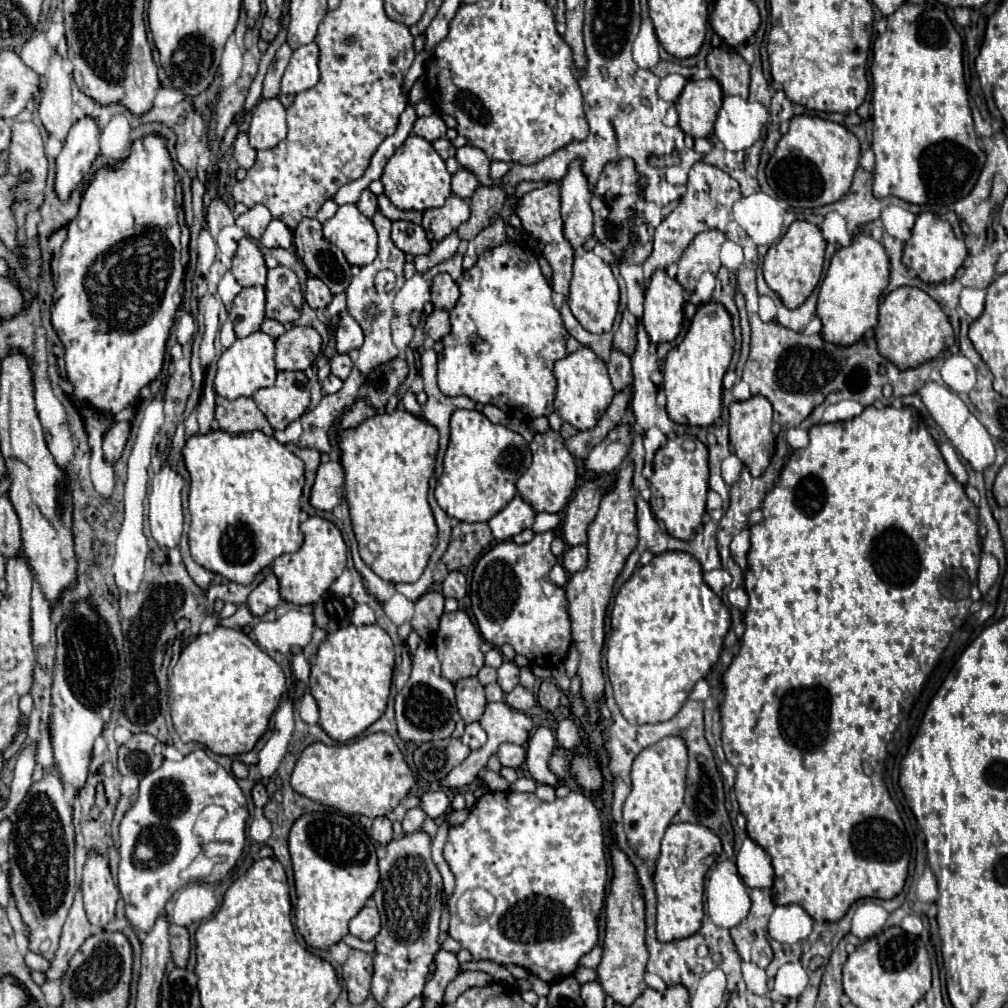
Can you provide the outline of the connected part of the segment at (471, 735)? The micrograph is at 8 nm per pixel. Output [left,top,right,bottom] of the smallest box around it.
[460,722,486,750]

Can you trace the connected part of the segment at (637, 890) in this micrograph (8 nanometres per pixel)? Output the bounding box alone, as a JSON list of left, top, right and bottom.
[596,840,648,1006]

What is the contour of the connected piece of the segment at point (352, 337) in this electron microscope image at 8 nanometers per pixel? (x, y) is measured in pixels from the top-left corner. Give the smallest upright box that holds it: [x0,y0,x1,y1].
[336,314,362,354]

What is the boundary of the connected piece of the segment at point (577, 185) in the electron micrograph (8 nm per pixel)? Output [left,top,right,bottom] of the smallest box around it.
[562,160,592,250]

